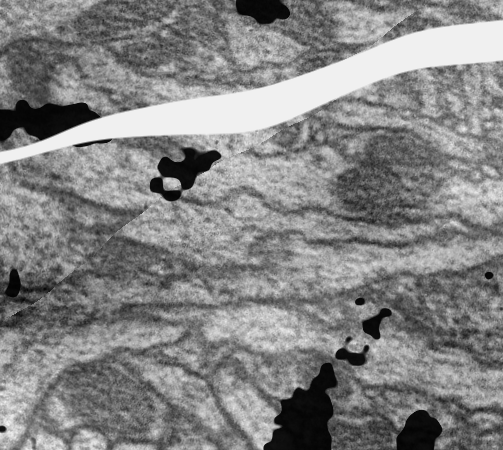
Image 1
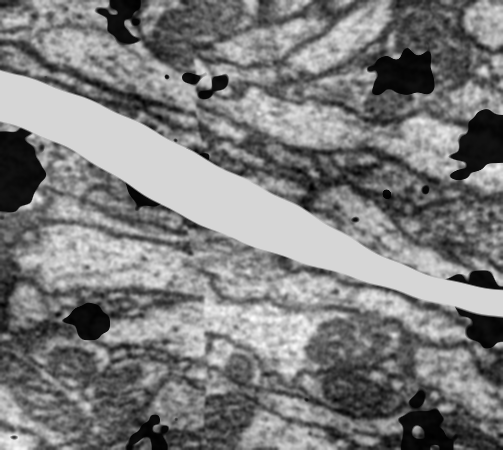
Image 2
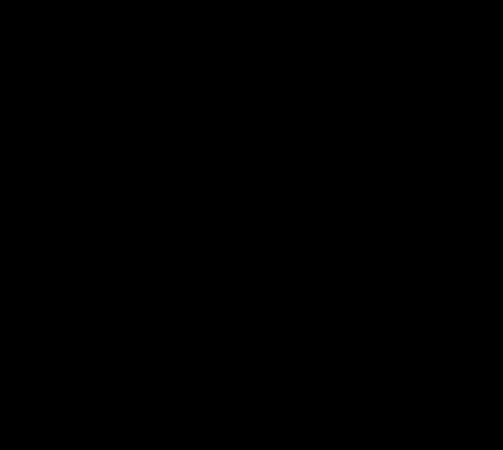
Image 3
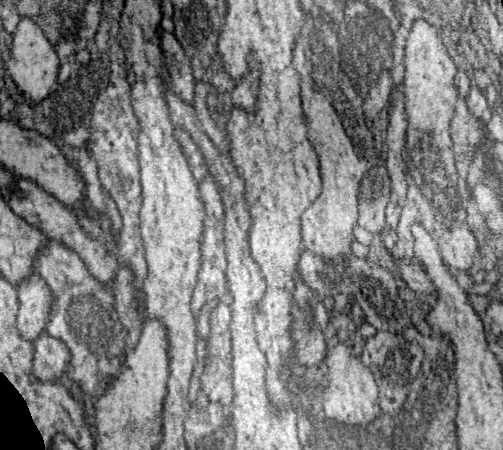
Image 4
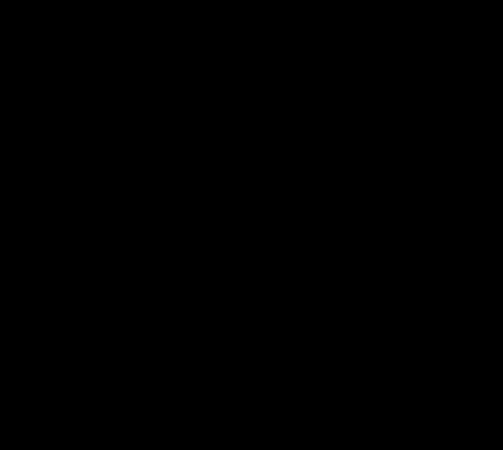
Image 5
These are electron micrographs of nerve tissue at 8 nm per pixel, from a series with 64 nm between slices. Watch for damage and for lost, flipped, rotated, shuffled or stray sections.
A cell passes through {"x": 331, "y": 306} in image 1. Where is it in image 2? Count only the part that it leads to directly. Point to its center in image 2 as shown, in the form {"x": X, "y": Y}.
{"x": 356, "y": 159}

